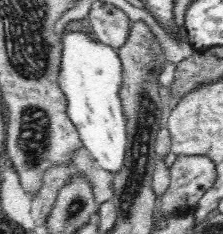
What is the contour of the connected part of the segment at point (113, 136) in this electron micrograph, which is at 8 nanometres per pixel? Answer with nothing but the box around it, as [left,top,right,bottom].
[60,32,127,177]

